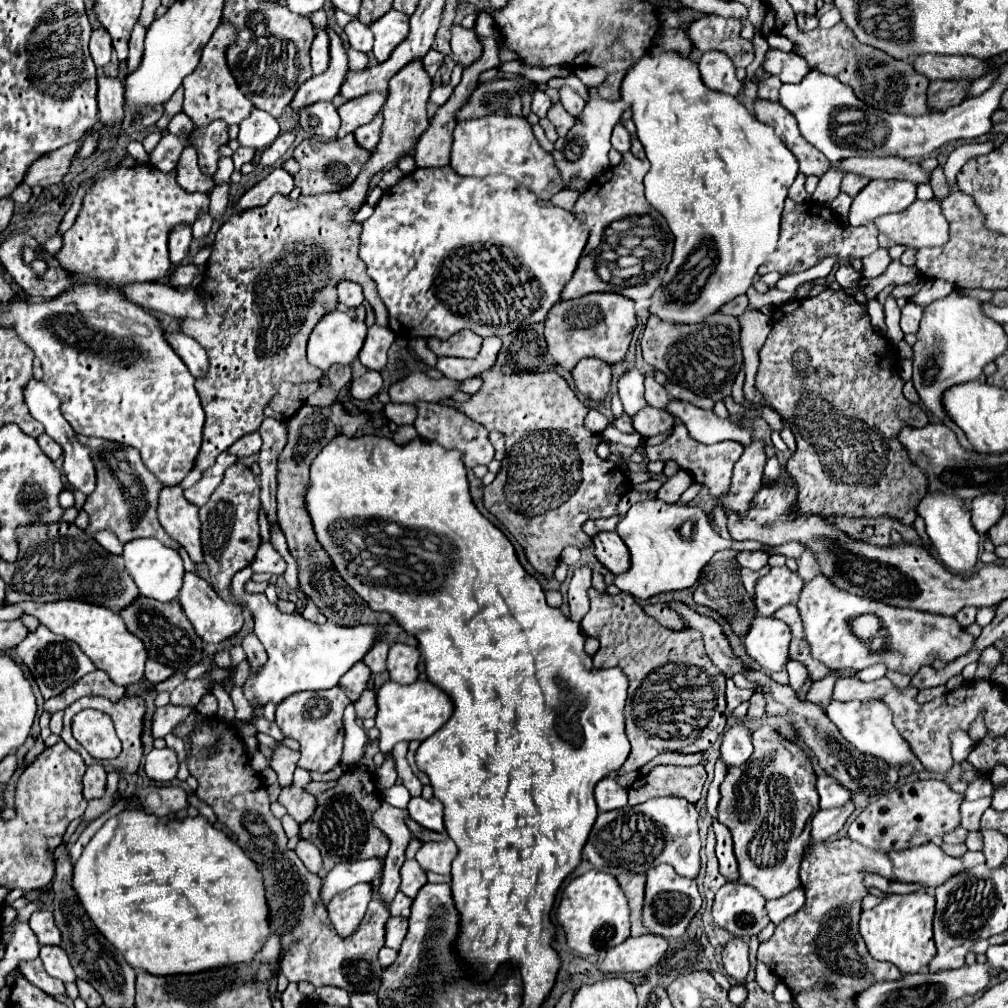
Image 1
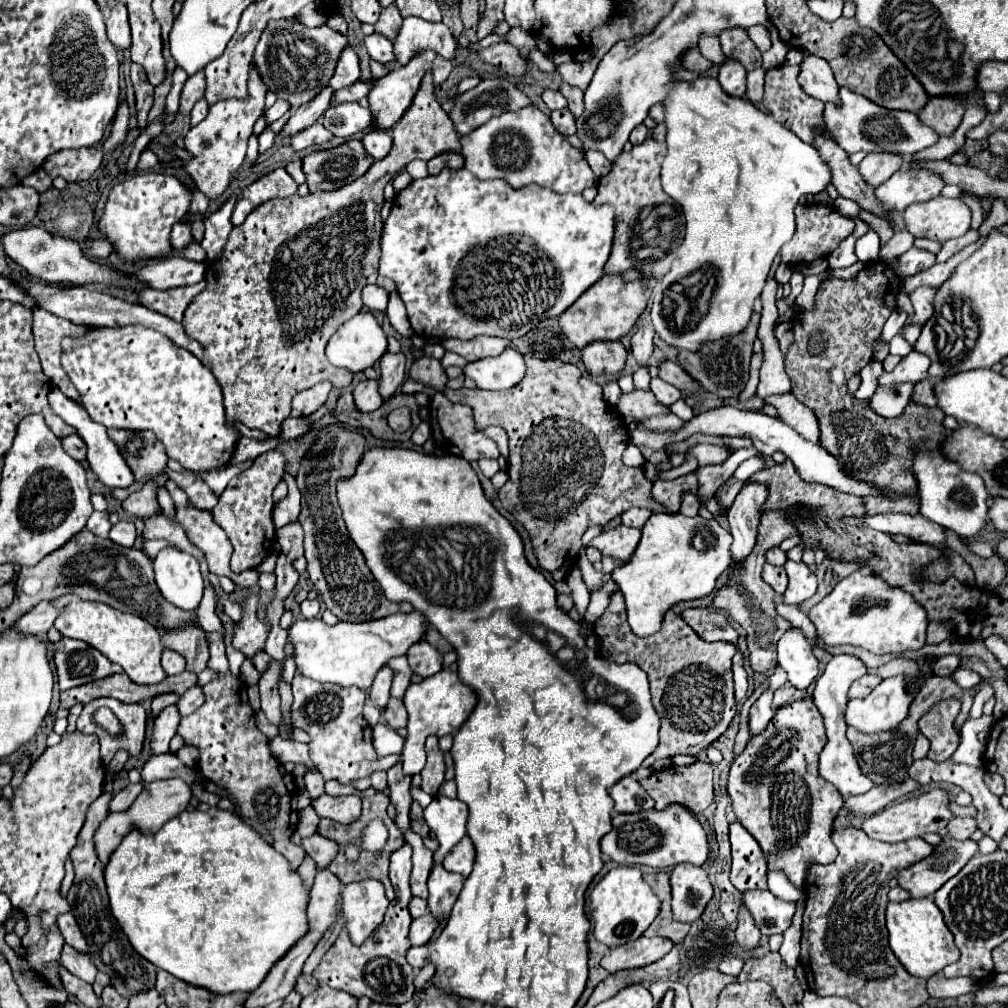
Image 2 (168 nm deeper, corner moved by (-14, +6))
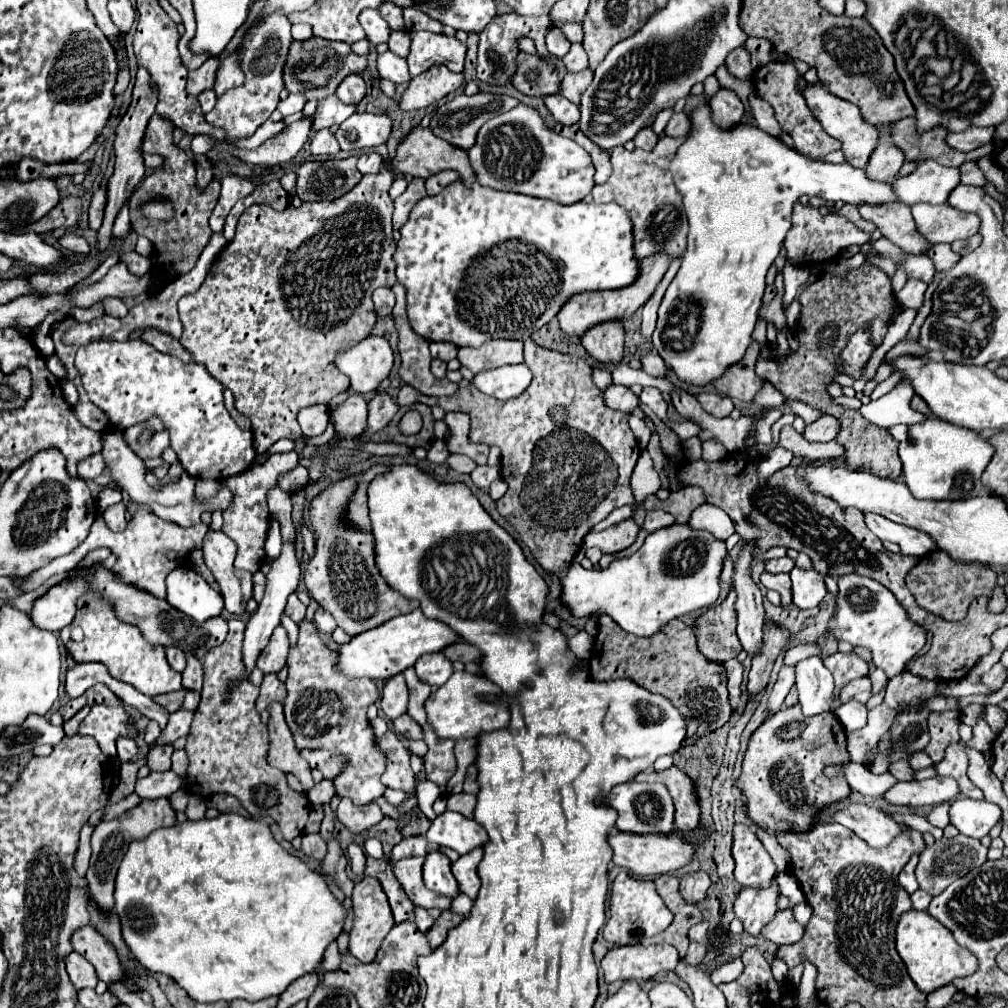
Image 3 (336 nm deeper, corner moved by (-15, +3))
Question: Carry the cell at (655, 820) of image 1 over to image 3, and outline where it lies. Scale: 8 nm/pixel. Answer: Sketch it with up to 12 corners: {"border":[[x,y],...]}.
{"border":[[681,831],[609,837],[613,863],[635,875],[689,865],[695,845]]}

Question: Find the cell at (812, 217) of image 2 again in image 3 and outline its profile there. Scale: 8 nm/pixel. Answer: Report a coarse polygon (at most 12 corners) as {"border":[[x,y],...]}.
{"border":[[797,203],[783,241],[791,263],[829,263],[871,235]]}

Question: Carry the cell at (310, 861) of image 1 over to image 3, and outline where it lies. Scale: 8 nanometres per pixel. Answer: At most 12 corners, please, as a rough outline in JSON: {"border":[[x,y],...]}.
{"border":[[317,833],[303,835],[303,853],[321,861],[327,845]]}

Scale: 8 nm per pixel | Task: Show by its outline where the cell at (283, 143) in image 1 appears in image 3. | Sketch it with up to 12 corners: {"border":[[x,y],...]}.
{"border":[[329,129],[311,137],[313,155],[335,155],[339,143]]}

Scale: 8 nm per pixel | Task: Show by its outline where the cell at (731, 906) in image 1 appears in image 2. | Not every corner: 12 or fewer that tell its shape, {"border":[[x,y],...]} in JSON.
{"border":[[750,890],[742,902],[760,932],[784,934],[796,904],[768,890]]}

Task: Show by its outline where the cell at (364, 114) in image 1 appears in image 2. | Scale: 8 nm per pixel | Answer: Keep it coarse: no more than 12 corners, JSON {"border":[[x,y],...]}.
{"border":[[428,50],[374,84],[368,94],[380,128],[410,108],[424,74],[434,86],[454,62]]}

